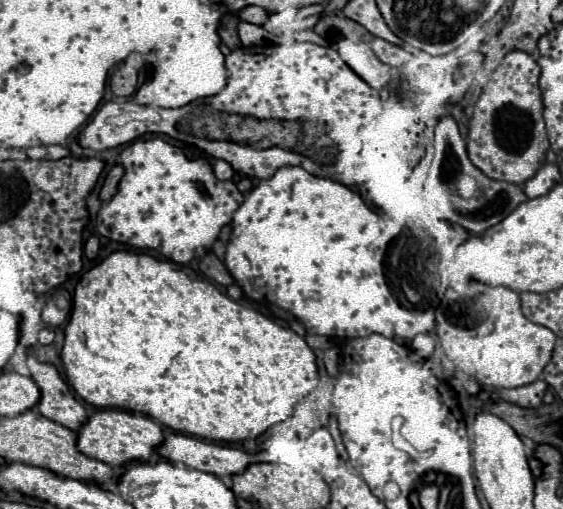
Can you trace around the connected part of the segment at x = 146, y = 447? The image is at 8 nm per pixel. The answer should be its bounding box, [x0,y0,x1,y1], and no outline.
[77,408,163,466]

